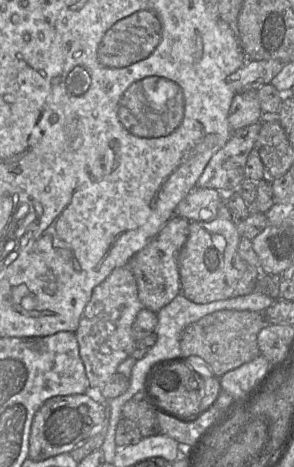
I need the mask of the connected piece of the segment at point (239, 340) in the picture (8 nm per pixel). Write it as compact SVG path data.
M218 310L188 325L180 339L181 354L203 360L211 369L211 376L220 378L225 373L253 360L260 355L257 336L266 325L263 314L254 311Z

